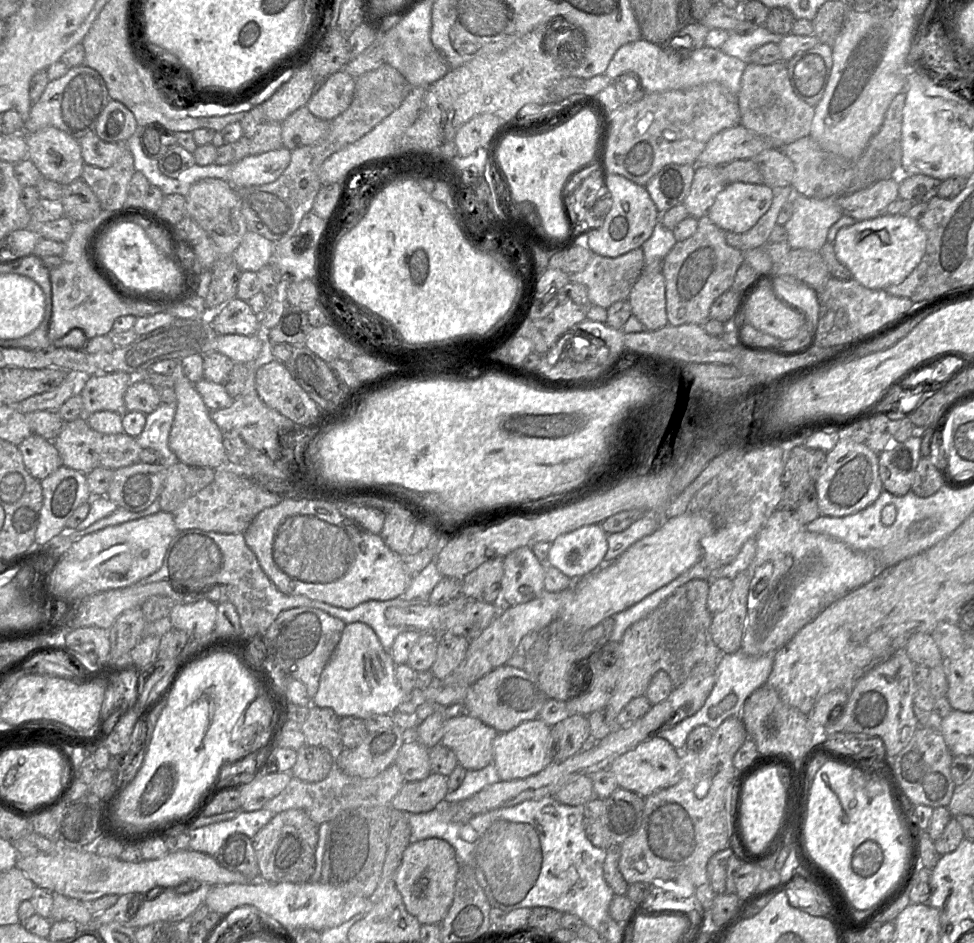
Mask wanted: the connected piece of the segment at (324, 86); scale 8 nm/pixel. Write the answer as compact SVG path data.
M340 70L321 83L305 106L315 117L333 120L350 106L354 90L355 78Z

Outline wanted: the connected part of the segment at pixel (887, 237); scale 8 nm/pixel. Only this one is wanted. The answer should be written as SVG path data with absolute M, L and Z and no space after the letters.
M888 215L857 221L841 228L833 242L835 255L851 273L852 279L871 290L885 290L901 283L920 263L927 236L917 219Z

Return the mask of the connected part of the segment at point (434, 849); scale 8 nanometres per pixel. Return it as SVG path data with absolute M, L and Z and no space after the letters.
M440 838L411 842L403 852L395 875L395 885L402 896L406 910L421 925L439 924L446 916L454 898L459 862L454 848Z

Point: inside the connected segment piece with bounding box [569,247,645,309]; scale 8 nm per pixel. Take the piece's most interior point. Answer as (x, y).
(608, 280)

